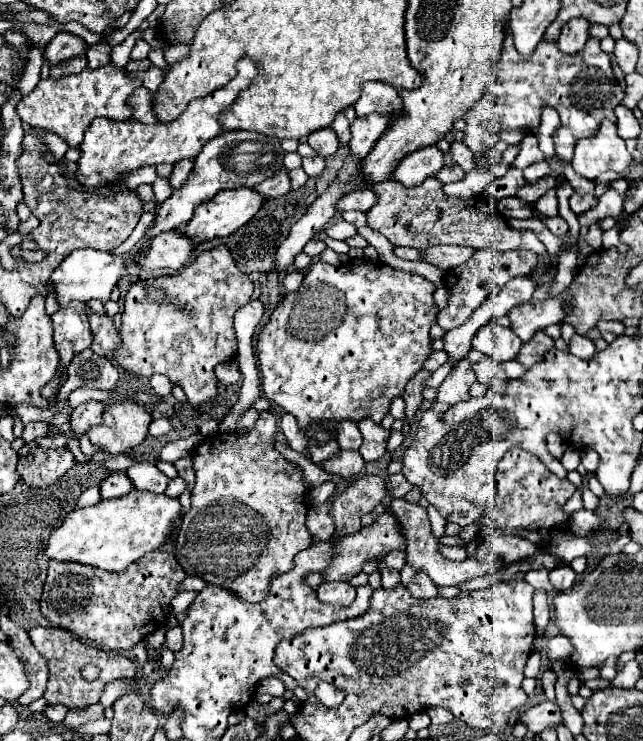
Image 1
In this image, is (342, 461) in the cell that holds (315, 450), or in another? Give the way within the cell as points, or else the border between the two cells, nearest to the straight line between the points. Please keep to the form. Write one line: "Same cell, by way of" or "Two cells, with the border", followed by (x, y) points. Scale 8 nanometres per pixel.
Two cells, with the border (319, 465), (321, 464), (321, 462), (325, 462), (326, 459), (333, 457), (340, 449)

